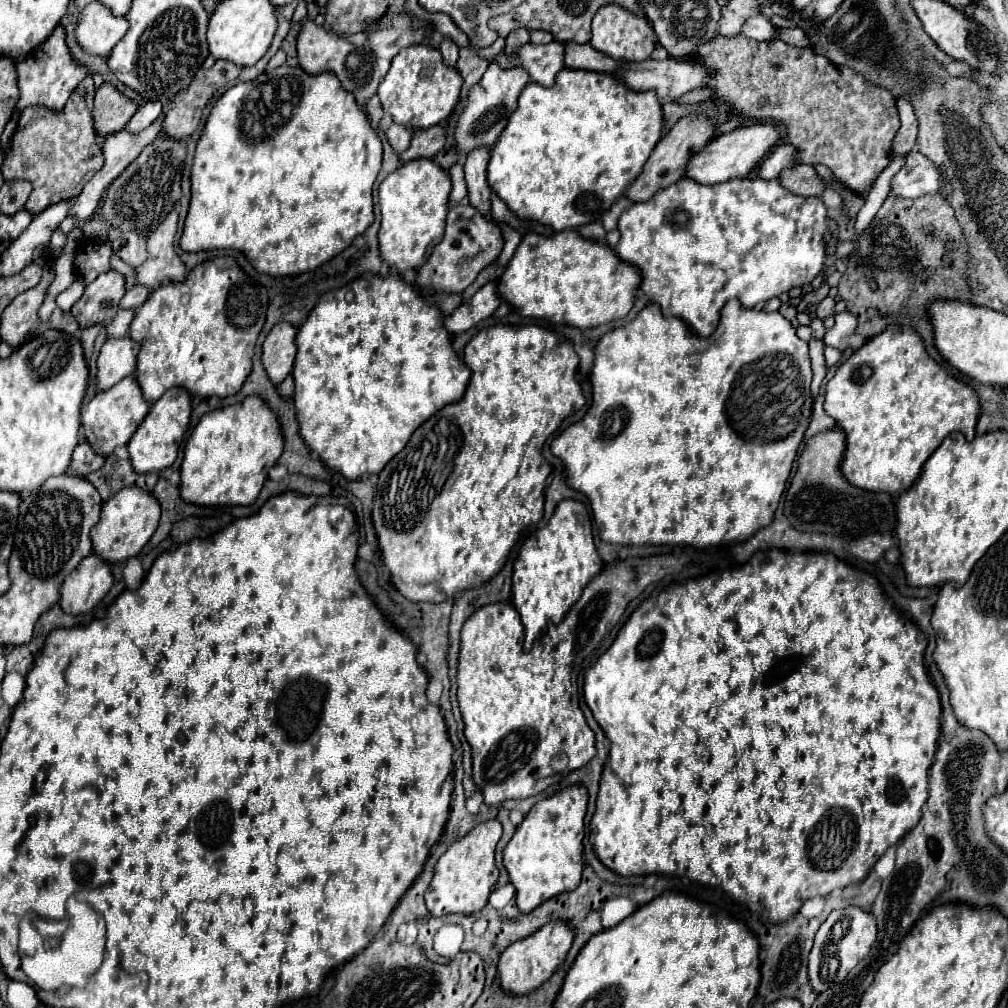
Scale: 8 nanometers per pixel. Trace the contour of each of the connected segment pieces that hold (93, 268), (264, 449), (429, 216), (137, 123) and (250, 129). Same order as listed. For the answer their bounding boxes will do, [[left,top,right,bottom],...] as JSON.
[[74,239,112,283],[180,397,284,507],[378,159,452,271],[126,101,162,135],[180,65,382,277]]

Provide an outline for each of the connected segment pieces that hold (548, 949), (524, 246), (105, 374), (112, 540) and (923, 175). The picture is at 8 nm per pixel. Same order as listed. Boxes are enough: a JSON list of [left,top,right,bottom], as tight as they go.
[[498,921,574,995],[498,231,640,329],[96,337,140,391],[92,487,160,563],[890,151,940,199]]

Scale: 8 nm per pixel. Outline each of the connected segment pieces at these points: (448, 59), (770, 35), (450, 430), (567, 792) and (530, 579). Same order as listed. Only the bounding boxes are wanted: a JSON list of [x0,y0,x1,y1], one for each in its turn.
[[440,37,458,67],[742,15,774,41],[372,325,586,603],[504,785,588,913],[512,499,604,643]]

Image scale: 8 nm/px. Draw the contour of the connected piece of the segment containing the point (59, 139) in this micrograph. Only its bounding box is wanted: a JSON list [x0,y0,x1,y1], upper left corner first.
[2,91,104,213]

